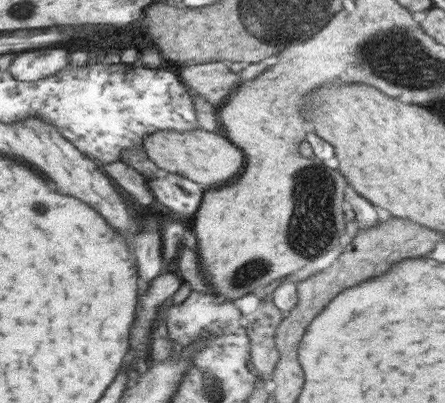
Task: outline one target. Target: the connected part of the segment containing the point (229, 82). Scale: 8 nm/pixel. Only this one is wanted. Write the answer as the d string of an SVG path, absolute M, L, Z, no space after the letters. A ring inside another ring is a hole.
M224 61L183 66L179 76L192 93L215 106L223 104L231 90L242 83L239 75L229 70Z

